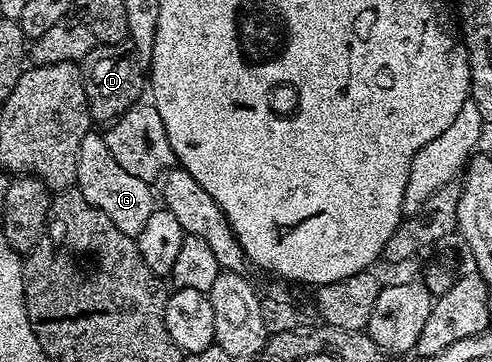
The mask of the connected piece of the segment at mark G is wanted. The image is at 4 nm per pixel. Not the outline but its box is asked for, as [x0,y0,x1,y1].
[75,133,157,237]

